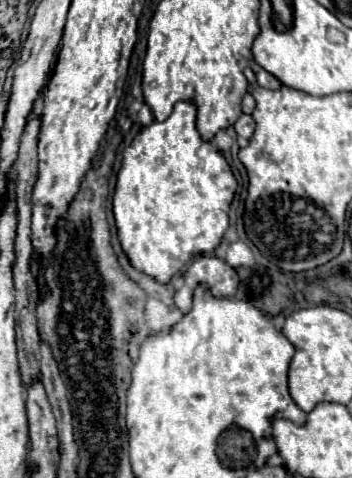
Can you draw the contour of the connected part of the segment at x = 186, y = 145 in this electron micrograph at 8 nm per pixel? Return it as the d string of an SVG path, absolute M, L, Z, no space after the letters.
M179 101L173 113L163 123L151 123L143 127L133 143L123 151L123 163L117 175L117 187L113 195L113 215L119 243L129 257L129 263L153 277L157 283L169 283L171 277L199 253L211 253L229 227L229 205L233 201L237 181L227 165L225 157L203 141L195 127L195 105Z

